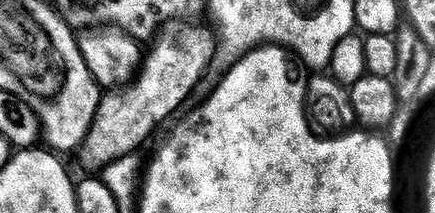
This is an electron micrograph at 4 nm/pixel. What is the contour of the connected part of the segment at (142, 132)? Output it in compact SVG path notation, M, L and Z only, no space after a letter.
M189 22L175 26L170 29L171 36L160 35L155 49L146 53L134 83L100 99L91 129L77 149L79 164L87 171L84 173L102 173L103 169L117 162L117 158L136 155L159 124L186 100L191 92L191 84L202 82L207 68L209 72L213 64L213 32L210 27L197 28L193 25Z

